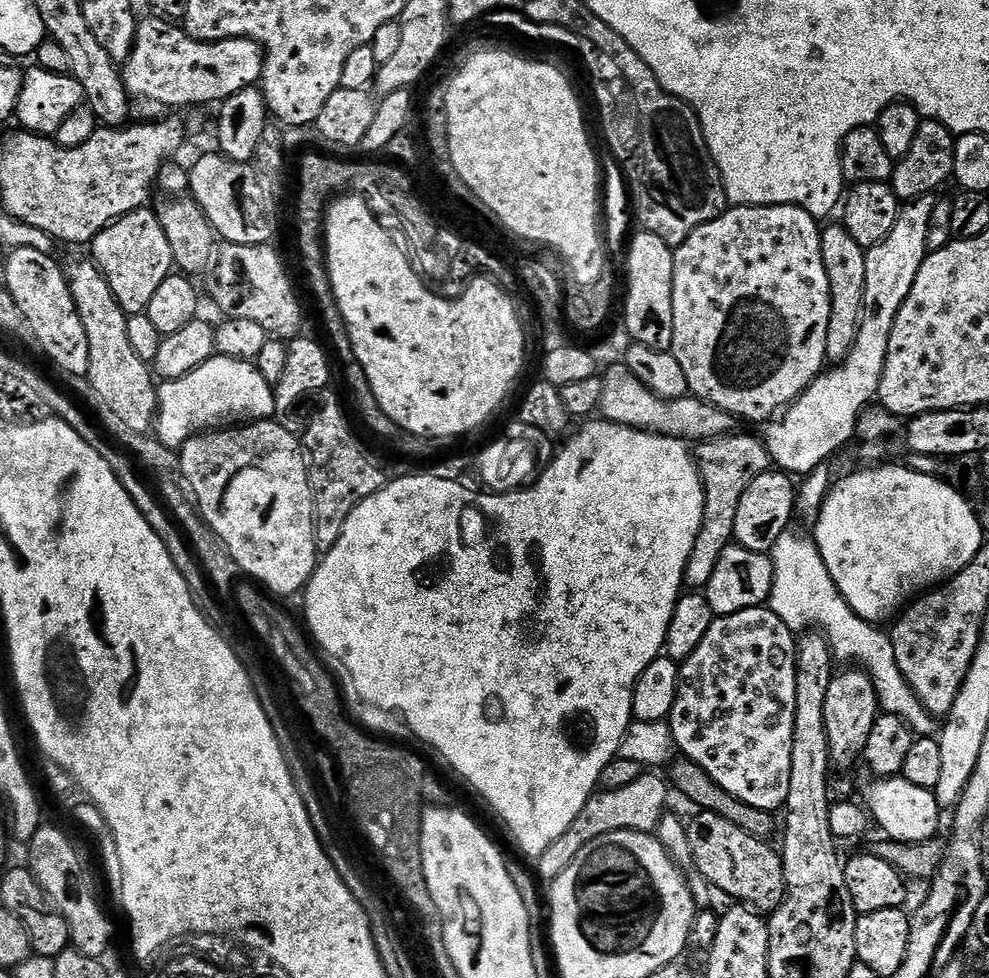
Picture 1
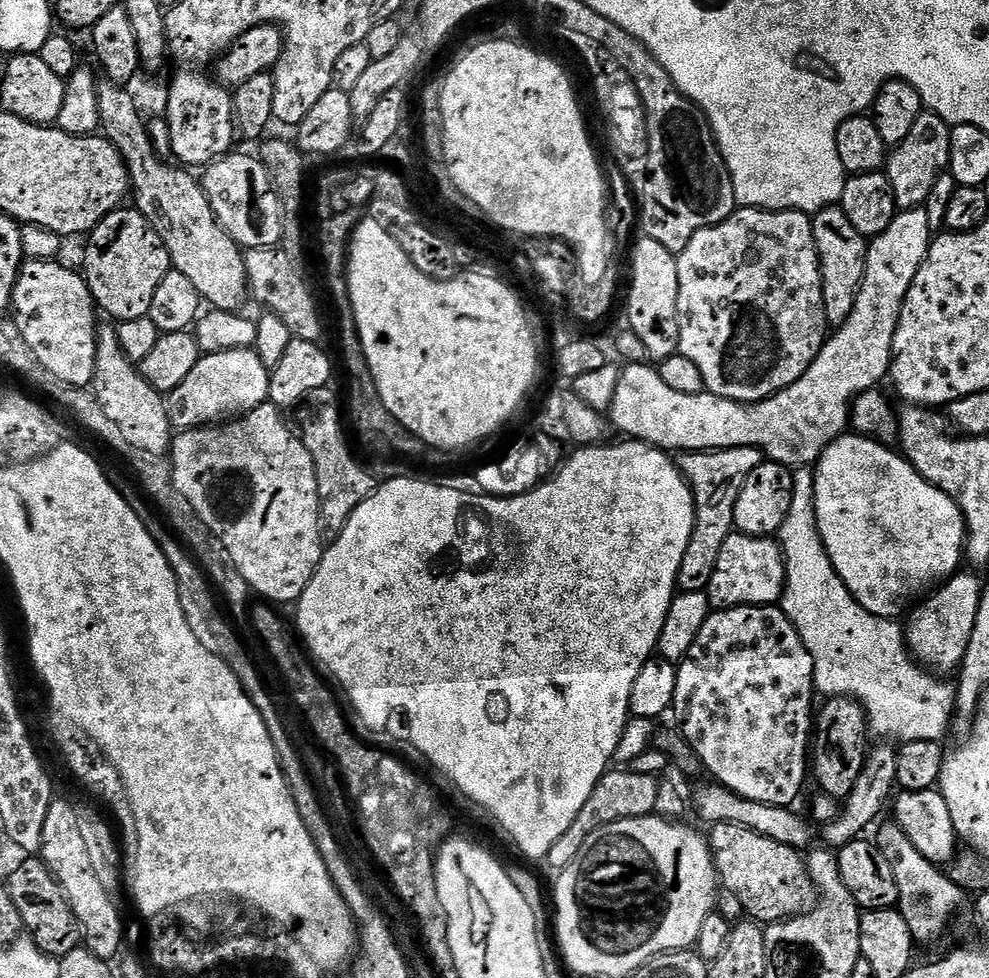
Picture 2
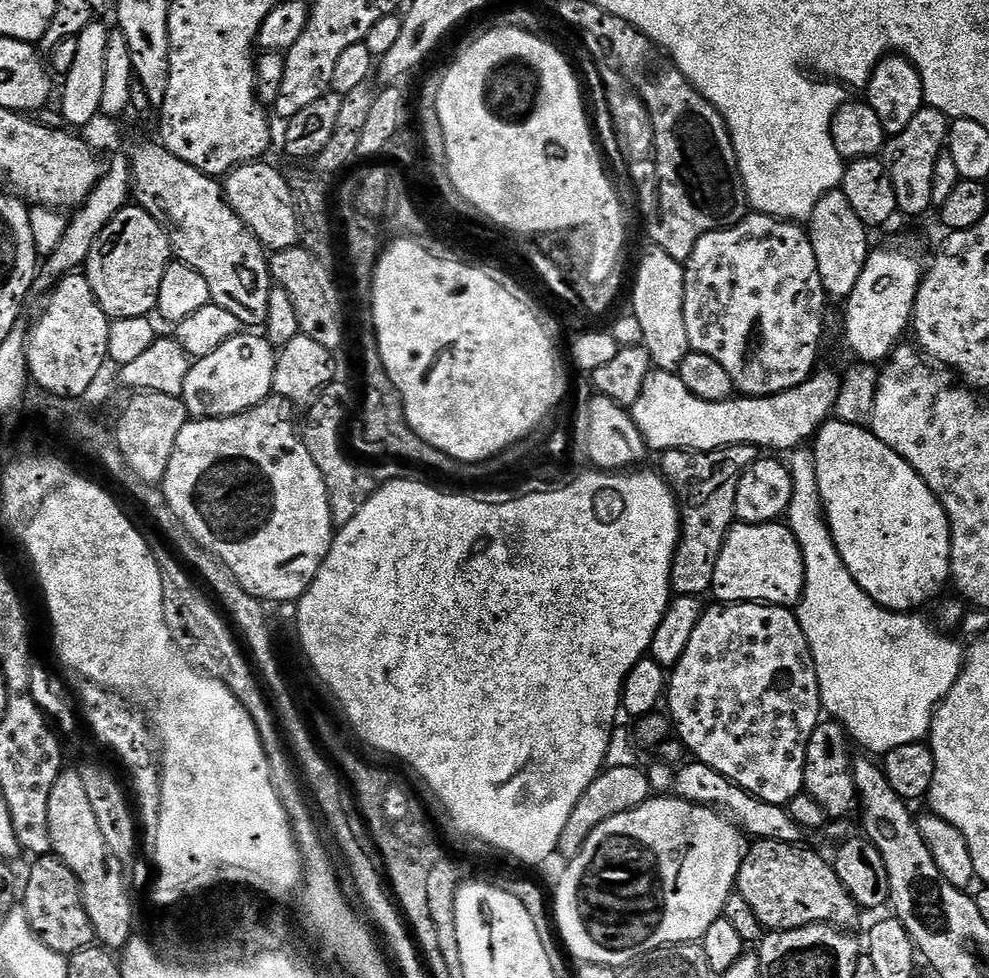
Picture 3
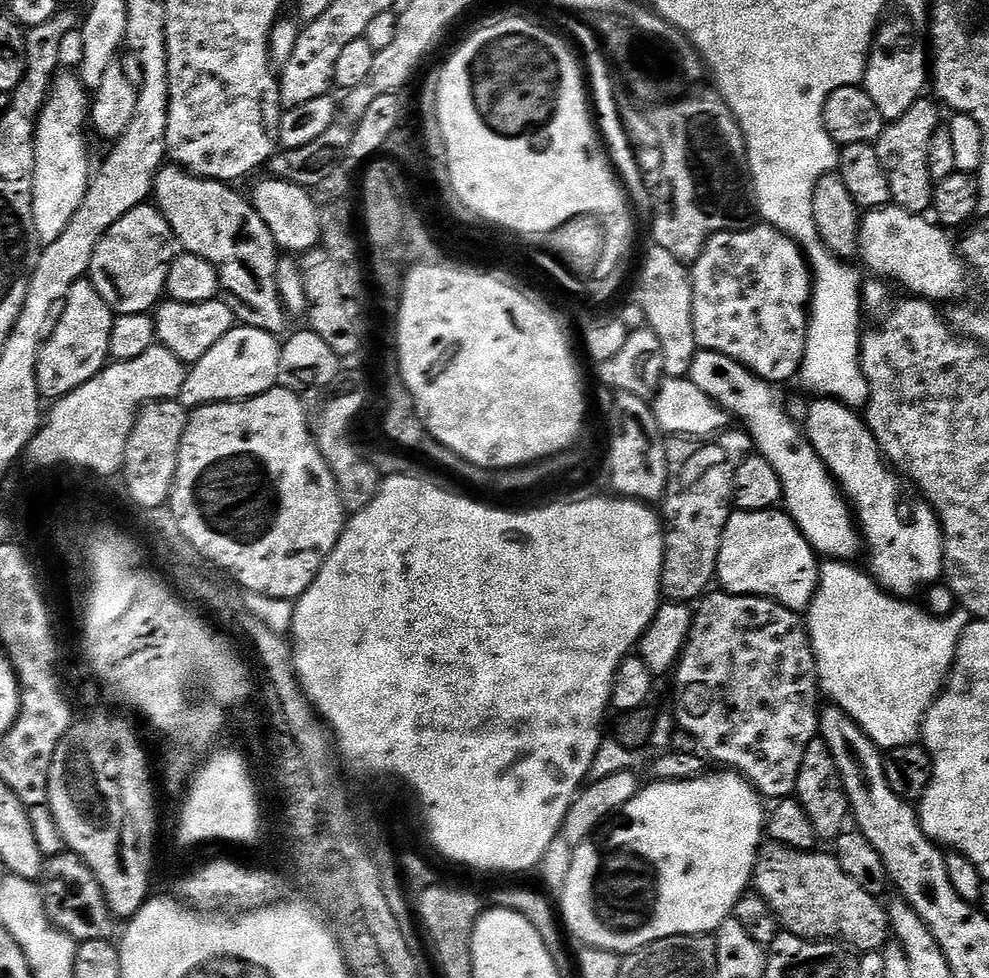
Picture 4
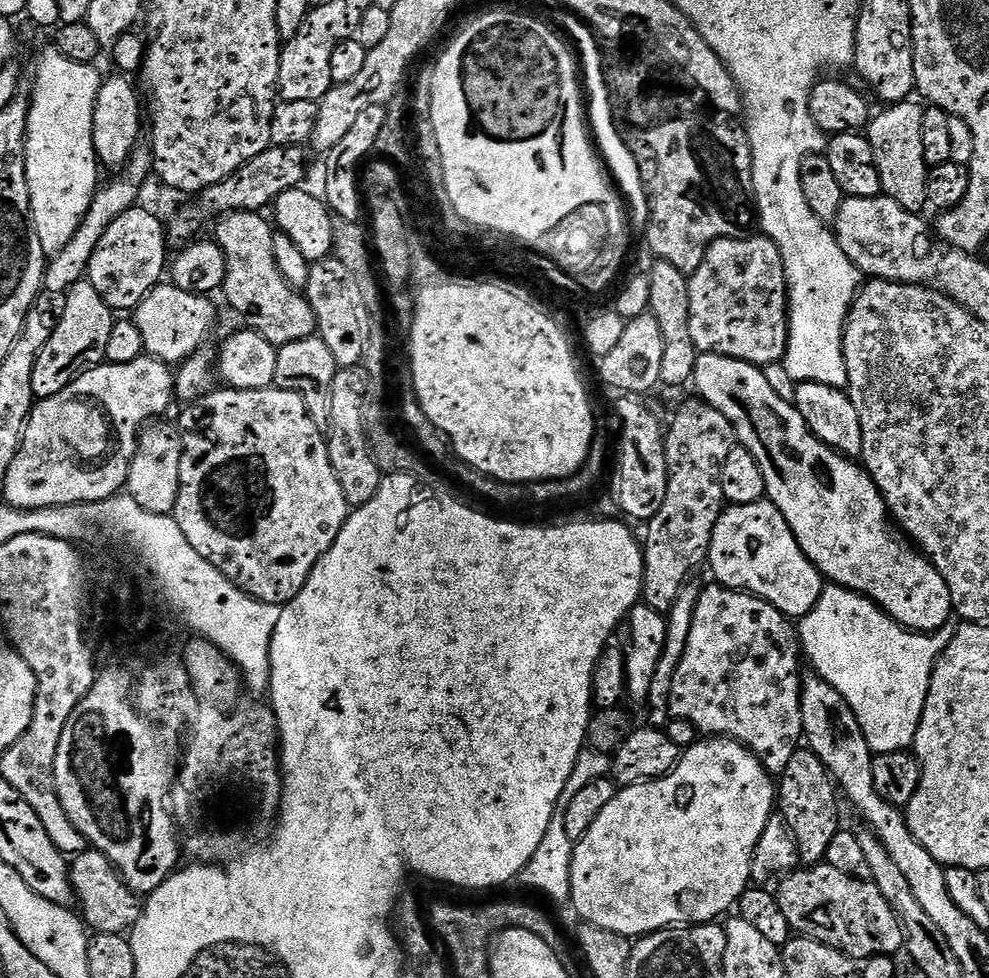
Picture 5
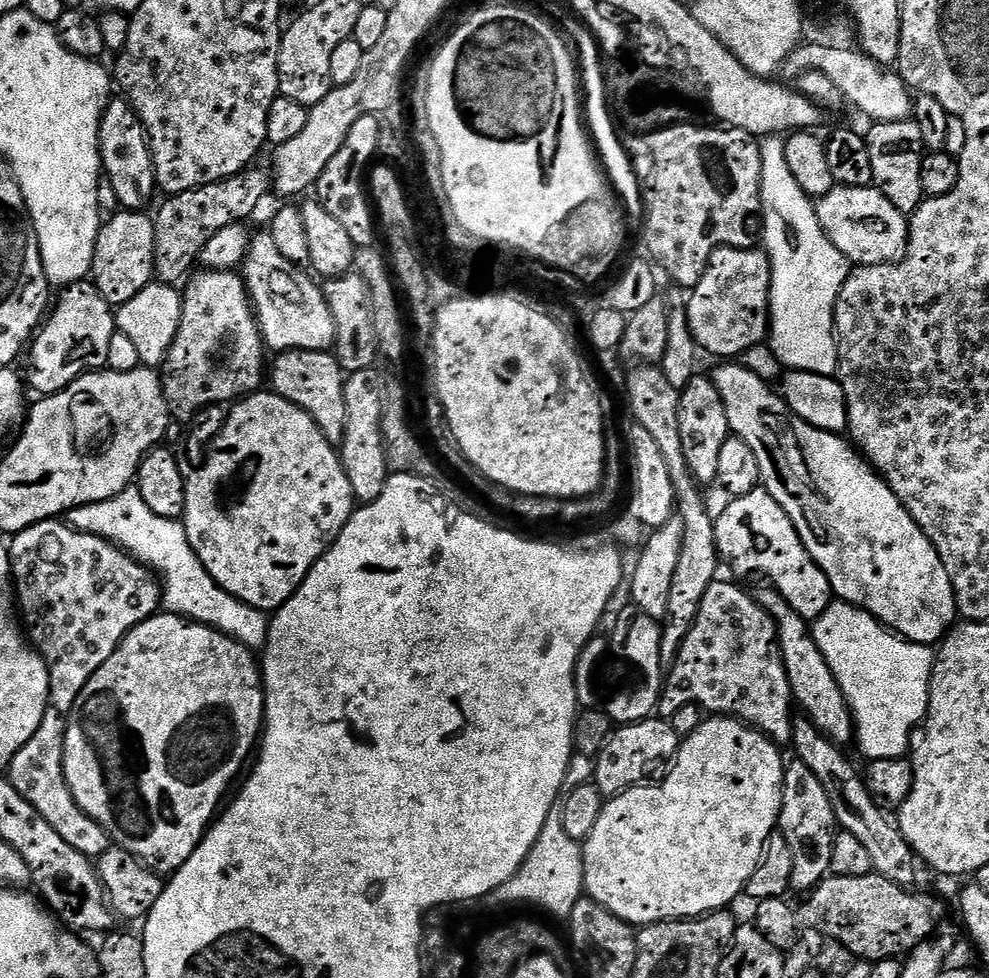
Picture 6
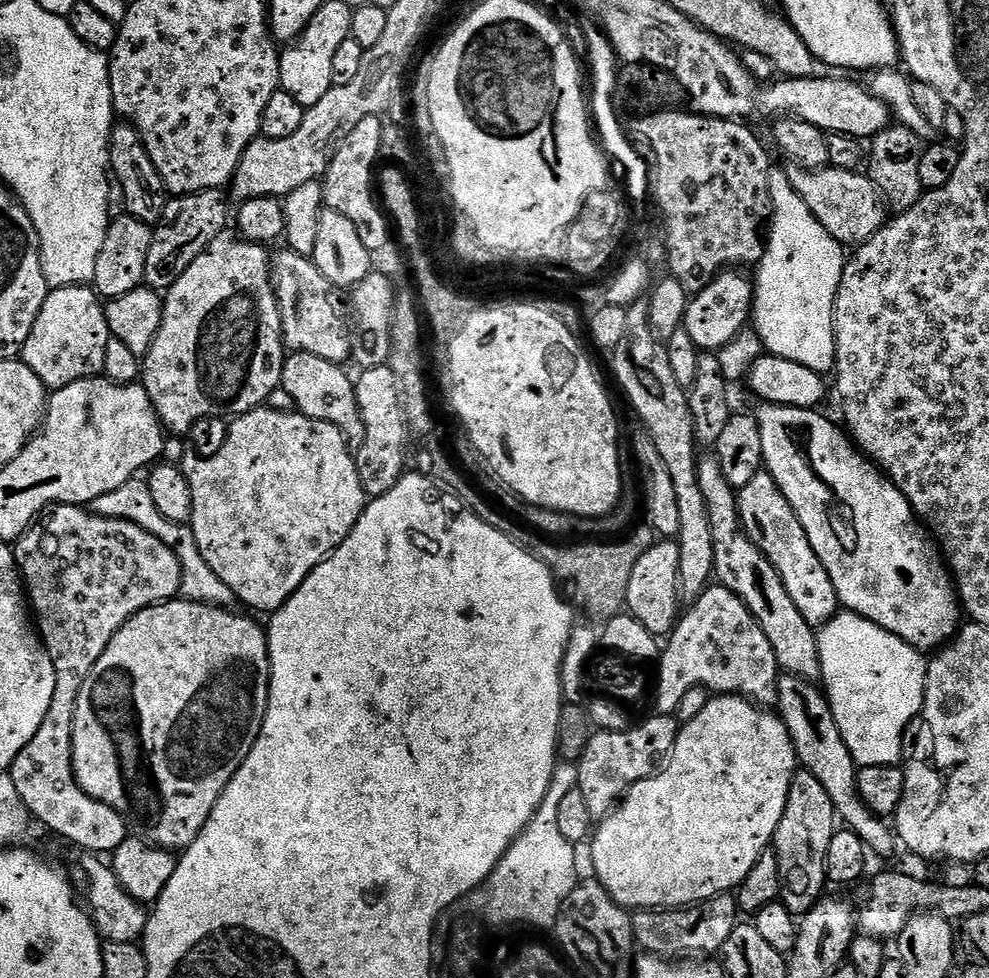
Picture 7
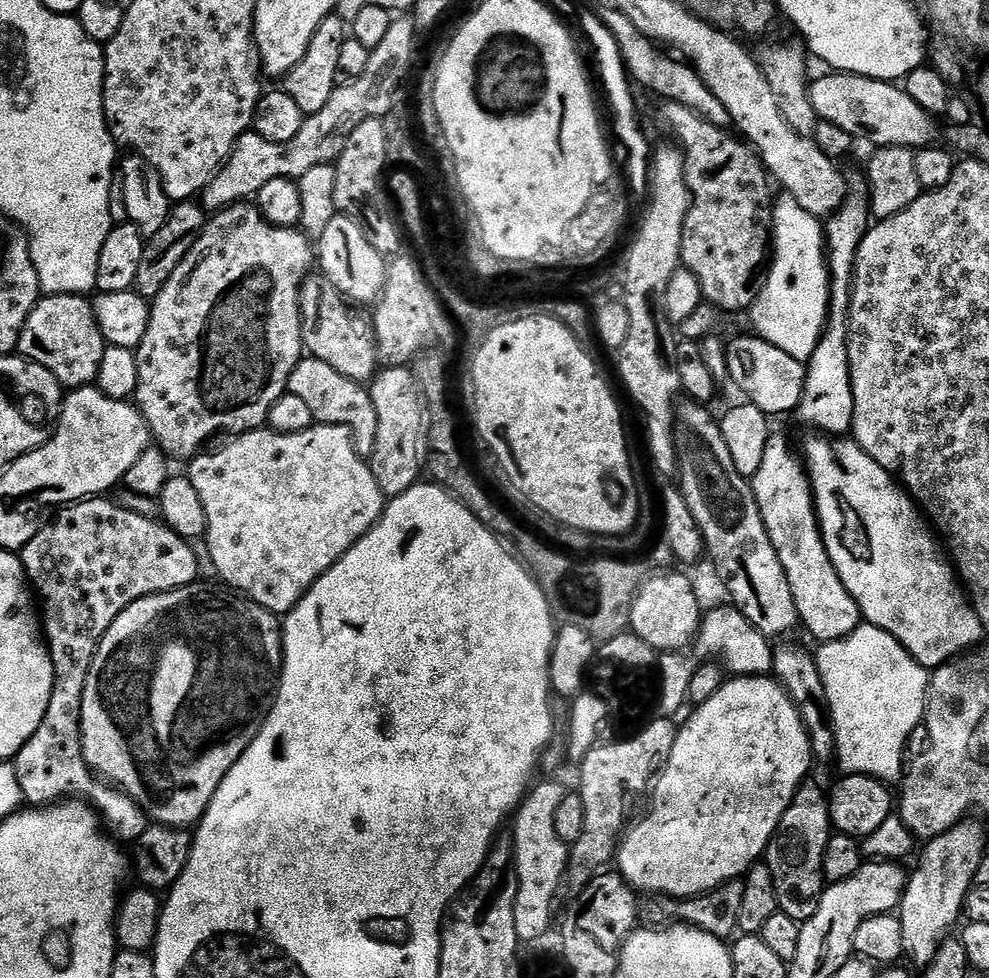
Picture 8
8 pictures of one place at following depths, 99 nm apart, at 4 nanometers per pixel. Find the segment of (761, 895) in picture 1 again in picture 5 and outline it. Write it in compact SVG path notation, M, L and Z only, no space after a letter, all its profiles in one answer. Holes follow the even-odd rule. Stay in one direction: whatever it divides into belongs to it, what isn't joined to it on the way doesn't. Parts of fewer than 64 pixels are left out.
M825 862L790 872L779 884L780 892L775 893L775 898L782 906L782 914L786 914L786 922L790 922L793 933L844 952L856 962L869 960L871 956L895 957L896 951L899 953L903 949L904 931L900 919L896 917L890 902L882 896L882 890L878 890L878 886L871 880L850 878L850 874L842 874L842 870L834 870L834 866Z

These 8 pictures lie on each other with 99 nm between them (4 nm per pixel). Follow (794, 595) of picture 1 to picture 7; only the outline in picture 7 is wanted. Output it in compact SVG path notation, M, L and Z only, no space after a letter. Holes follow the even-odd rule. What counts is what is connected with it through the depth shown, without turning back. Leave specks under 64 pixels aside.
M847 610L837 611L817 631L816 641L822 688L854 762L860 768L899 765L904 731L924 706L925 657L902 638Z

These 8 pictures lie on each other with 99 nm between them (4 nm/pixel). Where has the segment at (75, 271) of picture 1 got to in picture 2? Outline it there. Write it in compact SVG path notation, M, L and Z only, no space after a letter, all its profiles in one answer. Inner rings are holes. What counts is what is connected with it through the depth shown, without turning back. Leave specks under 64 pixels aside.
M104 323L96 329L96 365L90 387L98 402L102 402L102 410L106 410L106 414L117 424L118 430L122 430L126 442L130 442L134 450L143 450L155 456L168 456L174 429L168 417L165 393L150 386L139 367L126 358L118 342L117 325Z

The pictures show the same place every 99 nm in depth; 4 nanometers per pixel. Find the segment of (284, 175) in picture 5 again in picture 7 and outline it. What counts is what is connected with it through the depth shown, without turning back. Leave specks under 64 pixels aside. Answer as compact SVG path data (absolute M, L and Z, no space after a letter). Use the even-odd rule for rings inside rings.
M211 188L205 192L195 192L185 196L172 196L164 208L164 219L152 228L152 241L150 250L146 253L146 270L144 271L144 284L158 293L167 292L178 278L186 271L186 266L207 250L208 244L229 227L230 200L219 188Z

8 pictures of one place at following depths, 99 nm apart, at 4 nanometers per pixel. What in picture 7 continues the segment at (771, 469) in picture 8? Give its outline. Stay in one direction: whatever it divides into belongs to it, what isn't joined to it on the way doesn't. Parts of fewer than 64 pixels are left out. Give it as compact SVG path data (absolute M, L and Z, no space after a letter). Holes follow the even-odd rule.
M766 470L754 474L754 478L750 478L750 482L739 489L738 503L740 526L744 535L750 538L750 542L754 542L754 546L758 546L758 550L776 568L786 586L786 594L790 594L794 606L798 606L798 614L802 614L807 624L827 624L838 611L836 591L822 562L810 546L810 538L806 538L806 530L802 530L802 522L798 522L790 502L782 494L772 475Z

